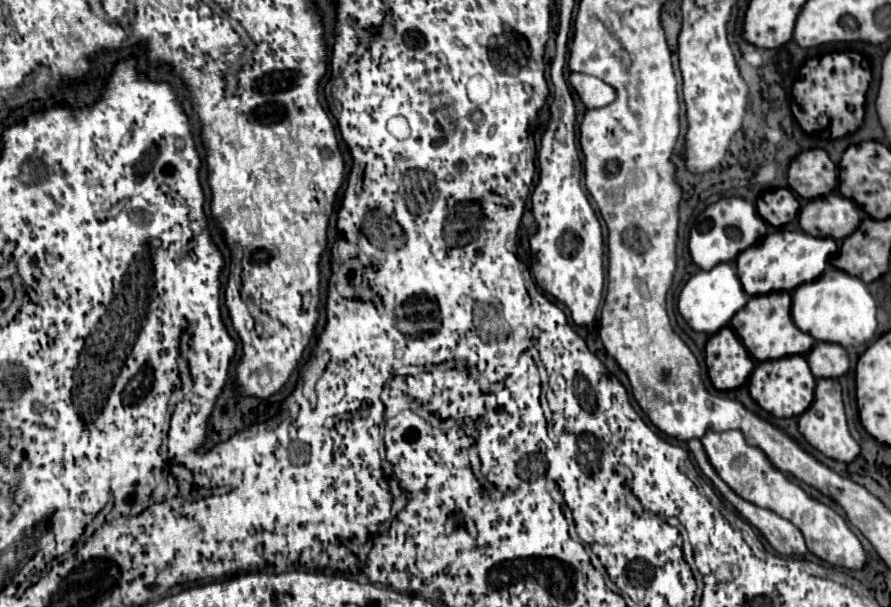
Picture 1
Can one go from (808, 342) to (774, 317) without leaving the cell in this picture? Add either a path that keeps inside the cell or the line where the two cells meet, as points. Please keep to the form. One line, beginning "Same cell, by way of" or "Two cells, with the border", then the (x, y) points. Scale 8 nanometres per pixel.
Same cell, by way of (796, 343), (789, 343), (778, 335)

